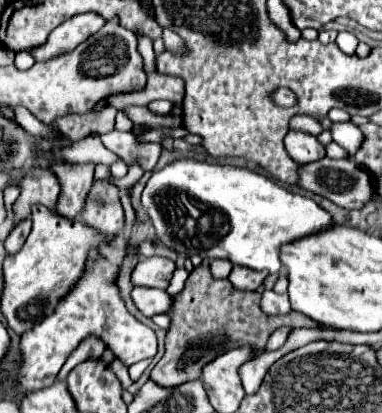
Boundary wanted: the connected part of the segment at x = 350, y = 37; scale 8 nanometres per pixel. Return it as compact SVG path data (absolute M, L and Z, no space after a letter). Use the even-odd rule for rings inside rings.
M343 30L343 32L339 32L339 36L337 36L337 44L339 44L339 48L341 48L343 52L353 54L353 52L355 52L355 48L357 48L357 44L359 44L359 40L357 40L357 36L355 36L355 34L351 34L351 32Z

